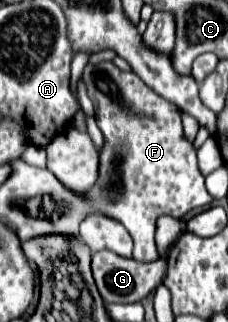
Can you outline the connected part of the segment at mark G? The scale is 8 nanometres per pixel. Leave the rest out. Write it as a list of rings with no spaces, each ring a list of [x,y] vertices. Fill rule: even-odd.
[[[97,251],[93,253],[91,267],[93,267],[97,289],[105,303],[137,303],[143,297],[147,297],[149,291],[153,291],[157,285],[163,283],[167,263],[165,259],[157,259],[153,263],[139,263],[135,259],[119,257],[117,253],[111,253],[111,251]]]

